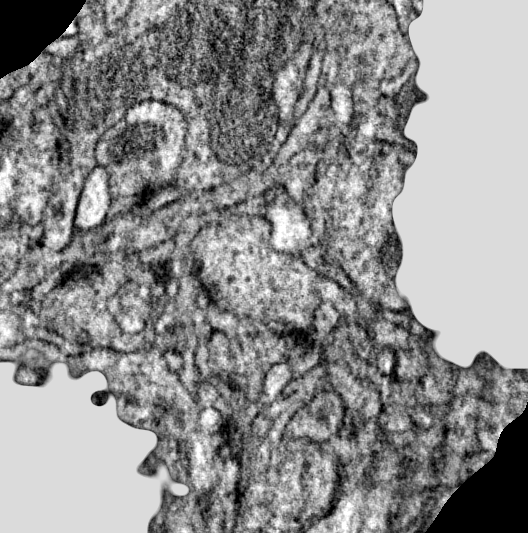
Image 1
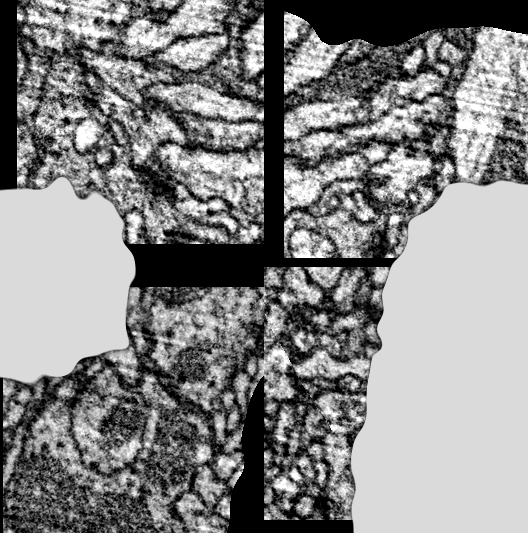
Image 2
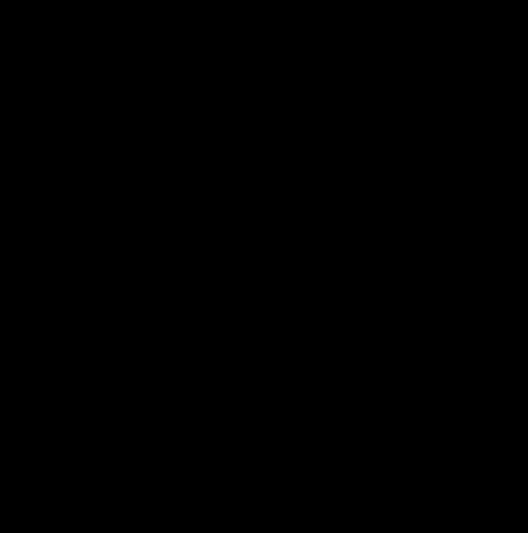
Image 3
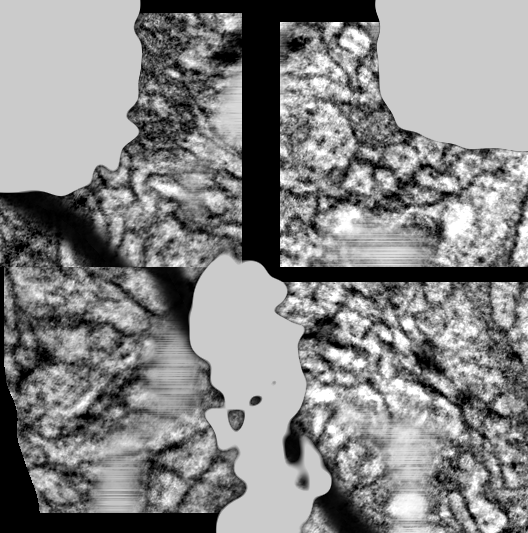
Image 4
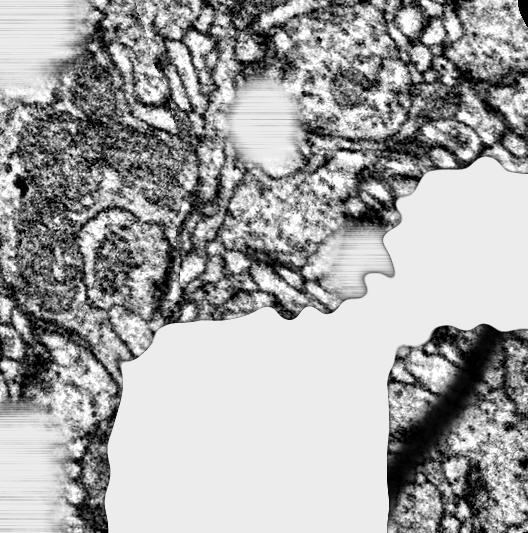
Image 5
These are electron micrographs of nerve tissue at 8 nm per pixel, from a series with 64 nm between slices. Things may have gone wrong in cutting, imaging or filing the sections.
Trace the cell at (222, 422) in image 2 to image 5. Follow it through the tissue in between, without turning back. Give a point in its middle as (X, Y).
(21, 322)

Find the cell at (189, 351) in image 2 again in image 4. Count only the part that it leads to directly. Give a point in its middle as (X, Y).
(51, 396)

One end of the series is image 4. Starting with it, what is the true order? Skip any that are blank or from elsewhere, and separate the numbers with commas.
4, 5, 1, 2

